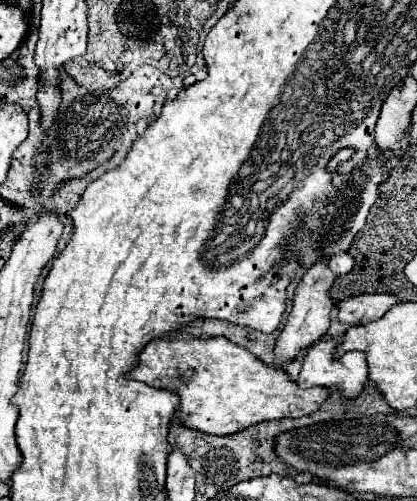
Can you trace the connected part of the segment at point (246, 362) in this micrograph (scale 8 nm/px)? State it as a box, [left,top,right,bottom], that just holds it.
[127,337,329,435]

